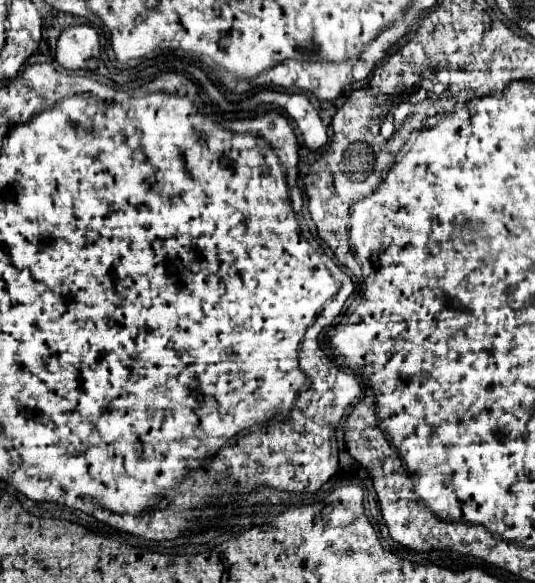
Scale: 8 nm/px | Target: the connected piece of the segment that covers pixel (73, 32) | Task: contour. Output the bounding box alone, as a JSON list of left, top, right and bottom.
[55,24,99,70]

